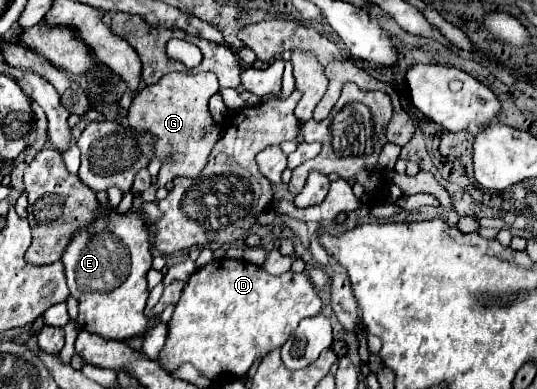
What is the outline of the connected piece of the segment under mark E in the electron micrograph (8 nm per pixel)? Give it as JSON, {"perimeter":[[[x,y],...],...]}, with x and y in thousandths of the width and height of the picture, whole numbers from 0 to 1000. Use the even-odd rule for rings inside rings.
{"perimeter":[[[190,537],[190,563],[164,594],[145,594],[115,656],[130,758],[145,774],[145,835],[194,871],[235,877],[272,851],[268,784],[276,769],[272,702],[283,686],[279,614],[264,558],[242,537],[235,553]]]}

